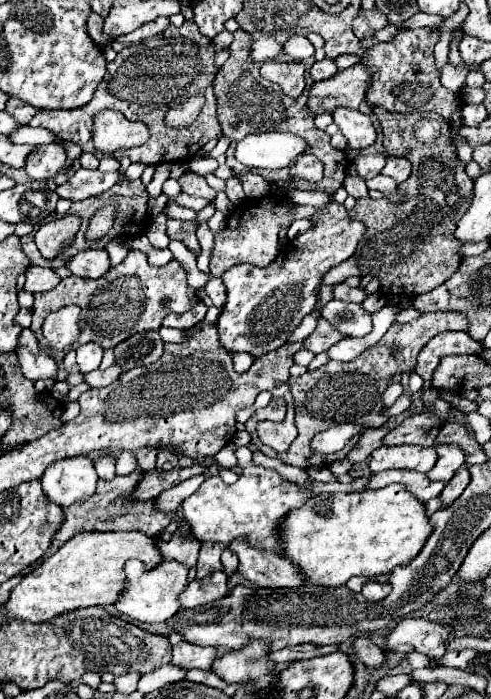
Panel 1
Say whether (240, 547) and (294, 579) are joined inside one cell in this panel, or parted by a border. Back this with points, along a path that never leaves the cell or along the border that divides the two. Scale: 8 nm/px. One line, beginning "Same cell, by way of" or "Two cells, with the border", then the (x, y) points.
Same cell, by way of (250, 553), (259, 558)

